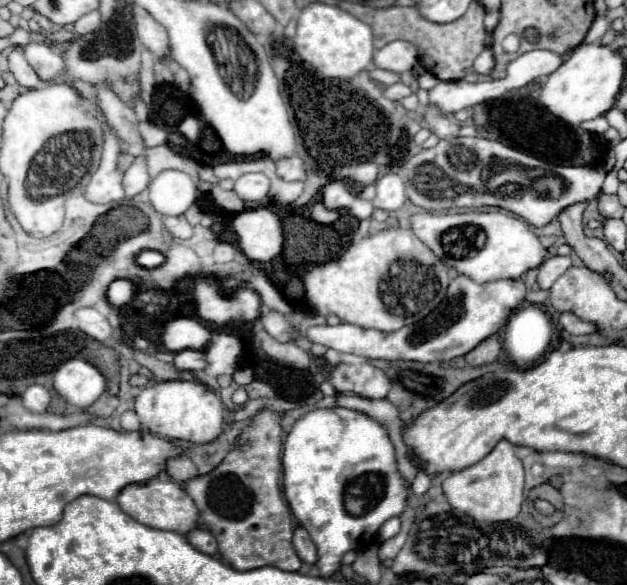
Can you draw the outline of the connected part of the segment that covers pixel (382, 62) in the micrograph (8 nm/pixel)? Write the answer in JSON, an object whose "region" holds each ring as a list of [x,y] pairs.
{"region":[[[392,41],[374,53],[372,63],[374,67],[380,67],[380,69],[404,73],[404,71],[410,71],[418,63],[418,57],[416,57],[414,45],[406,41]]]}

